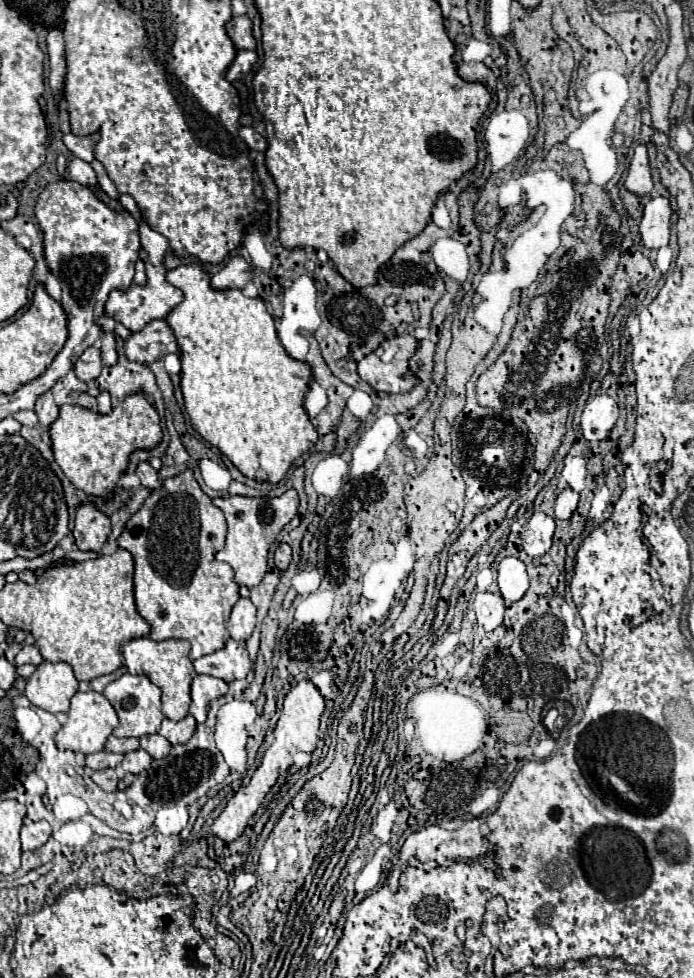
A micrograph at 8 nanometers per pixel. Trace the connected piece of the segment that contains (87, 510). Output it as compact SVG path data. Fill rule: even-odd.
M83 503L75 515L75 543L81 551L101 551L111 533L109 517L95 507L95 503Z

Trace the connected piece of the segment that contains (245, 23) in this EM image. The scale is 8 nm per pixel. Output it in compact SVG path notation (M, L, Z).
M241 15L237 19L231 19L227 25L227 35L231 37L233 45L237 51L241 49L255 49L255 39L253 39L253 33L251 33L251 21L247 15Z

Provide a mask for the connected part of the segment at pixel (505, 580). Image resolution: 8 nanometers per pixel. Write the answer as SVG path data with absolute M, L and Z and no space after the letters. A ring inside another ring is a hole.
M505 557L501 559L497 571L499 571L499 589L501 589L503 599L519 601L529 587L525 563L519 561L517 557Z

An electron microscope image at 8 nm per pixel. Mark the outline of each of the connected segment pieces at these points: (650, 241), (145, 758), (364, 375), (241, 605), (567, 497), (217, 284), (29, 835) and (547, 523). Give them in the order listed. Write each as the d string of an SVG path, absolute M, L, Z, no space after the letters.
M651 197L651 201L643 209L643 219L639 223L641 245L645 249L661 249L669 243L669 223L671 207L667 197Z
M137 749L137 751L131 751L131 753L125 753L123 757L123 769L129 771L129 773L141 773L145 771L149 765L151 765L151 755L145 751L145 749Z
M401 335L383 341L373 353L357 363L359 377L369 383L375 391L403 393L409 391L417 381L405 381L407 361L417 349L417 339Z
M239 599L231 611L231 619L227 623L229 635L235 641L247 641L255 629L255 605L251 599Z
M563 489L555 499L555 517L571 519L573 511L577 509L577 501L579 501L579 493L575 493L573 489Z
M233 255L219 273L215 273L211 277L211 285L215 289L243 289L249 281L253 279L253 267L241 257L241 255Z
M23 819L23 829L21 829L21 847L23 849L37 849L47 843L51 837L51 825L47 821L31 821Z
M537 511L533 513L523 529L521 529L521 547L529 557L541 557L549 551L551 539L553 539L555 523L549 515Z

